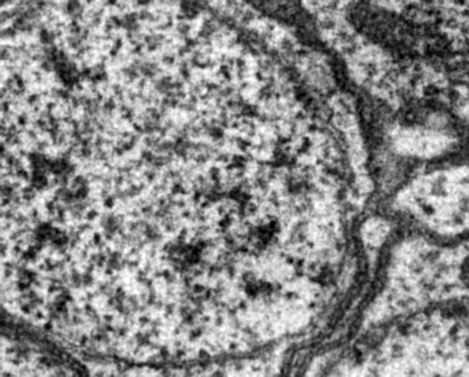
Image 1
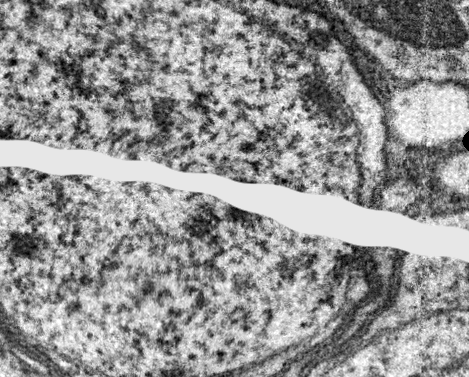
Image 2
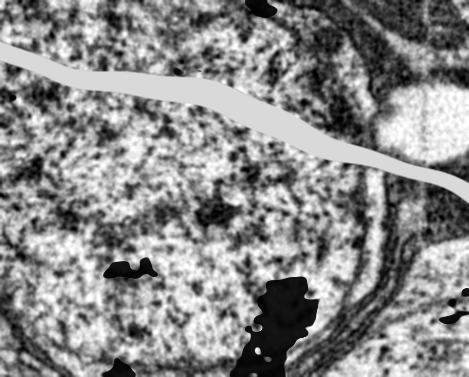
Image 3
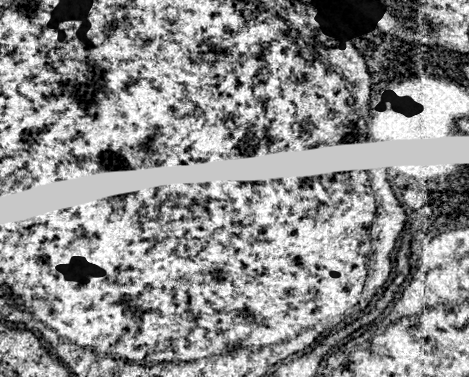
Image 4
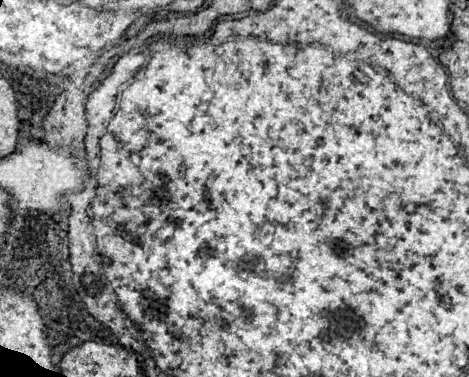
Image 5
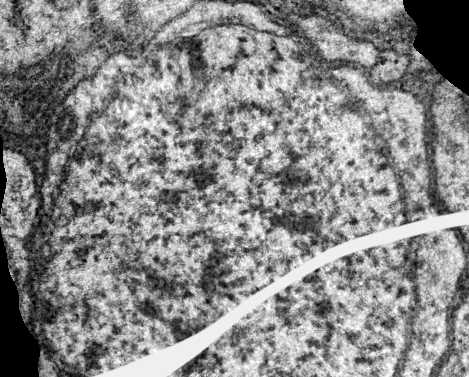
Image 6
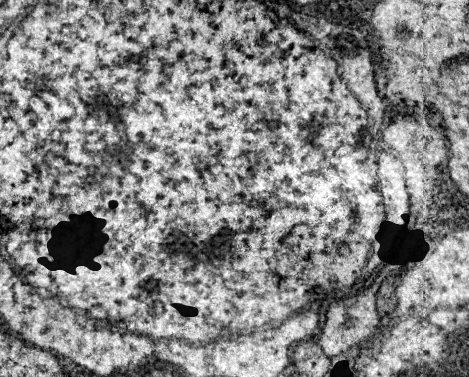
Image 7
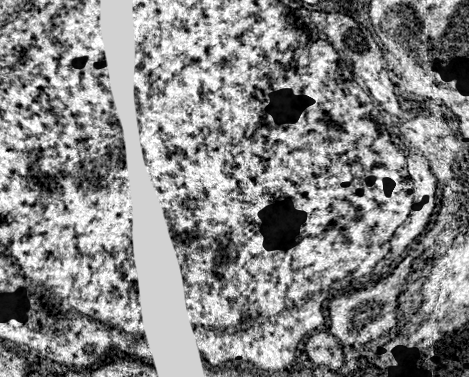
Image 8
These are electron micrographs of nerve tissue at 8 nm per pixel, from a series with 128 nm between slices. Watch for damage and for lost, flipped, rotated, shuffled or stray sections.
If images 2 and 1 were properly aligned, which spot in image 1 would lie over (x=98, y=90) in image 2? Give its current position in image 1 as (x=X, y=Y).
(x=96, y=103)

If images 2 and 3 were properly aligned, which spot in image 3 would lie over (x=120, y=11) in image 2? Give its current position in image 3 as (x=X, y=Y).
(x=123, y=15)

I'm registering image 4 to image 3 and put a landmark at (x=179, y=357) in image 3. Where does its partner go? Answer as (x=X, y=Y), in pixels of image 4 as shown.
(x=178, y=352)

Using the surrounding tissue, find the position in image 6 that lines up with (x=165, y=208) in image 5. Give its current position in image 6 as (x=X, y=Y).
(x=176, y=144)

